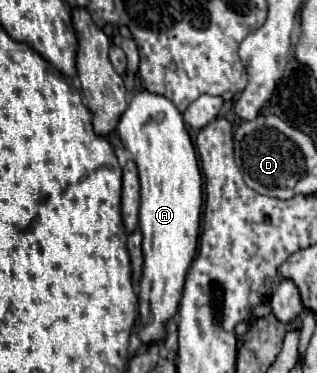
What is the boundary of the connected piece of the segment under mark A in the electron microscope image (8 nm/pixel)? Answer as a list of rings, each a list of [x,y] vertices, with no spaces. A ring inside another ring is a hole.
[[[137,90],[123,112],[119,124],[117,124],[119,138],[123,146],[133,154],[133,160],[139,170],[141,180],[141,210],[139,210],[139,228],[143,232],[143,280],[141,280],[141,292],[139,292],[139,312],[141,312],[141,342],[161,342],[167,336],[167,322],[177,312],[181,290],[185,282],[187,268],[195,256],[197,250],[197,238],[199,238],[201,224],[201,204],[203,204],[203,180],[199,162],[195,156],[193,142],[189,138],[189,132],[185,128],[181,112],[173,106],[171,100],[167,100],[161,94],[153,94],[147,90]],[[163,114],[161,120],[157,116]]]

